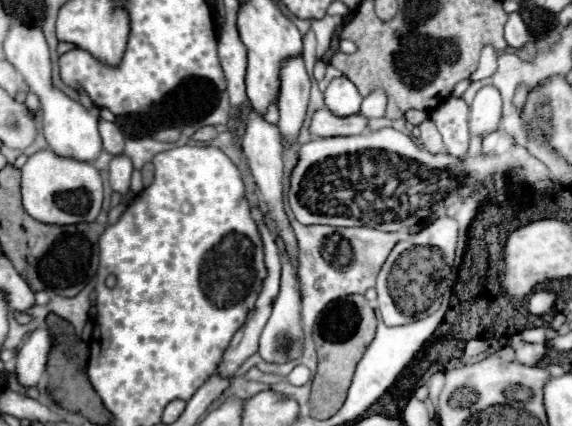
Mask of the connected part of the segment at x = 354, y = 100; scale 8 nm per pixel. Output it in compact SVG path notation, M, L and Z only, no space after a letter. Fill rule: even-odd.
M346 76L334 78L326 88L324 96L326 96L326 106L336 116L350 116L360 110L362 96L358 94L358 88L354 86L354 82Z

